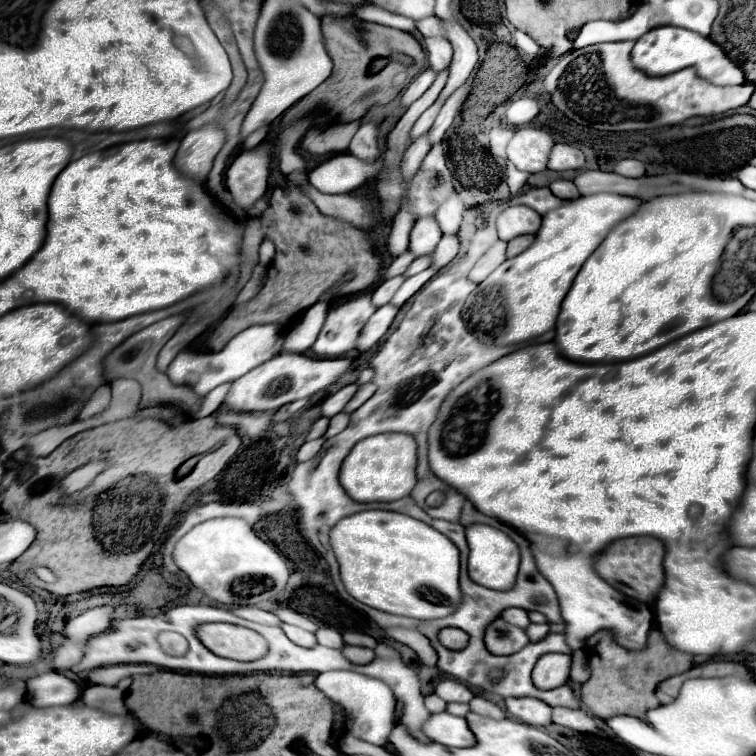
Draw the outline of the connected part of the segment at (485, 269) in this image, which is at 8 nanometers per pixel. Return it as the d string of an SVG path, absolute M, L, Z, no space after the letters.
M496 242L494 246L490 246L488 248L488 252L474 264L474 268L470 270L470 280L472 282L476 282L476 284L480 284L492 270L496 270L504 260L506 260L506 256L504 256L504 252L506 252L506 242Z

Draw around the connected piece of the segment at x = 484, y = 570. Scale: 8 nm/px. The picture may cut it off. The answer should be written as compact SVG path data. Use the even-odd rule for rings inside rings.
M470 524L466 526L466 540L470 548L470 558L468 558L468 574L470 578L486 588L492 590L510 590L514 586L516 574L518 574L518 564L520 564L520 552L516 542L506 536L504 532L486 526L486 524Z

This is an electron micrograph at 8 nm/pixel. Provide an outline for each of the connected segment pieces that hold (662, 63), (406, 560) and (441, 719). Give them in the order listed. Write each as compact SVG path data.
M660 26L650 32L646 32L632 50L632 62L642 68L648 76L666 76L672 72L678 72L682 68L696 66L700 62L700 52L710 50L710 44L714 44L706 36L698 36L696 32L690 32L686 28L674 28L674 26Z
M386 510L358 512L342 518L330 530L330 546L340 564L340 576L348 594L366 606L418 620L434 620L450 616L450 612L454 612L454 608L458 608L462 600L458 582L460 576L458 548L444 534L440 534L438 530L430 528L420 520Z
M448 712L432 714L430 720L424 724L424 734L430 740L440 742L444 746L468 748L468 746L476 744L476 738L470 732L466 720L460 718L460 716L452 716Z

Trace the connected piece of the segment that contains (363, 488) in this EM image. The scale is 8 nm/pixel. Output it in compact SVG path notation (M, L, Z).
M376 434L360 440L346 456L340 468L340 484L356 502L394 502L410 496L416 478L416 450L414 436L406 434Z

